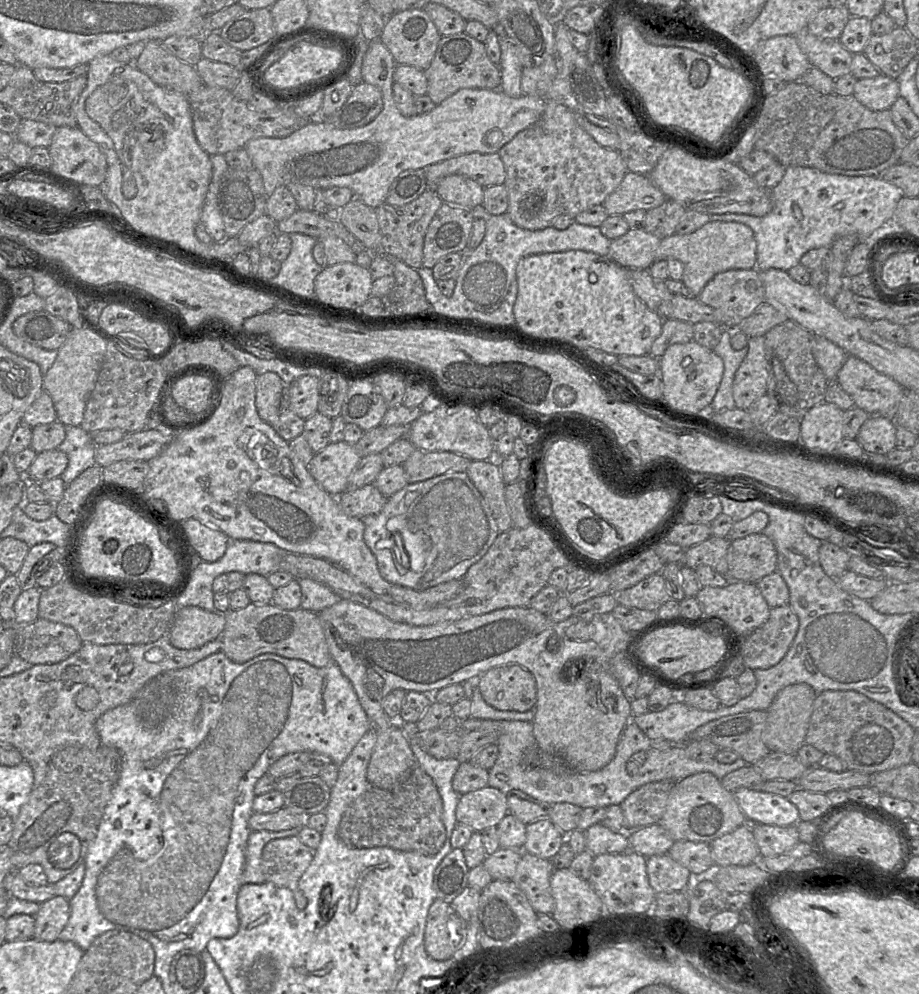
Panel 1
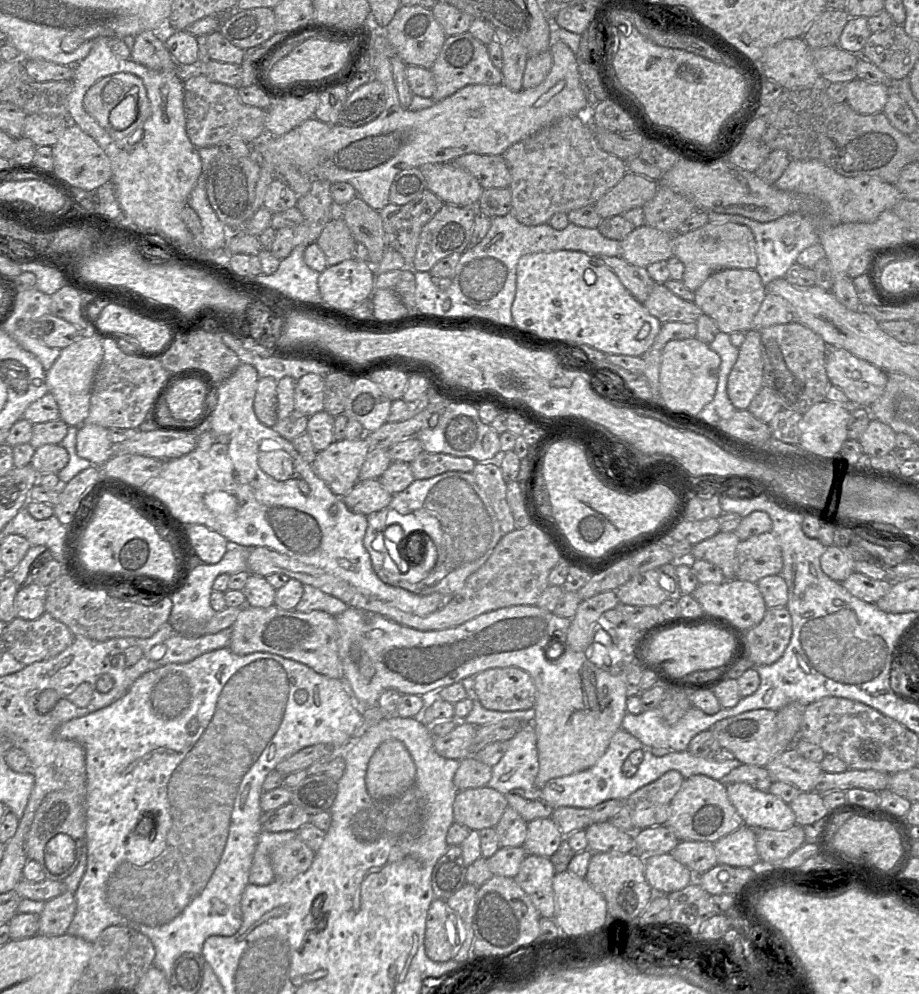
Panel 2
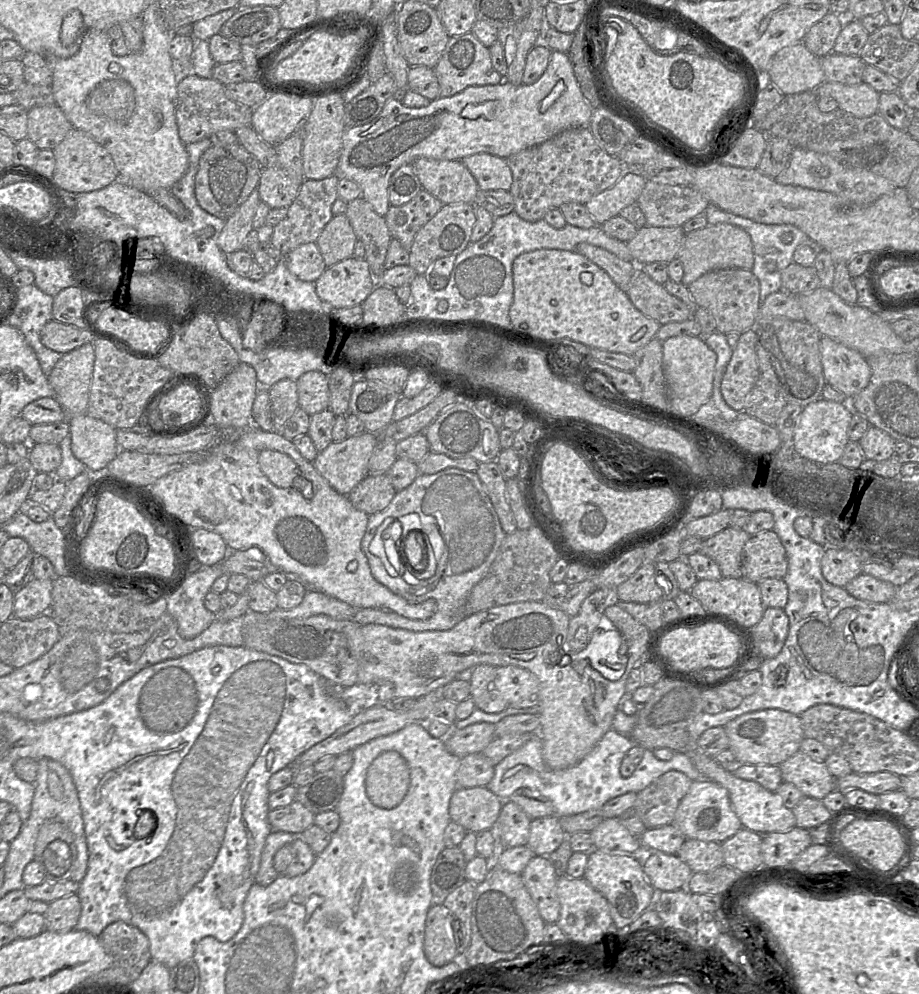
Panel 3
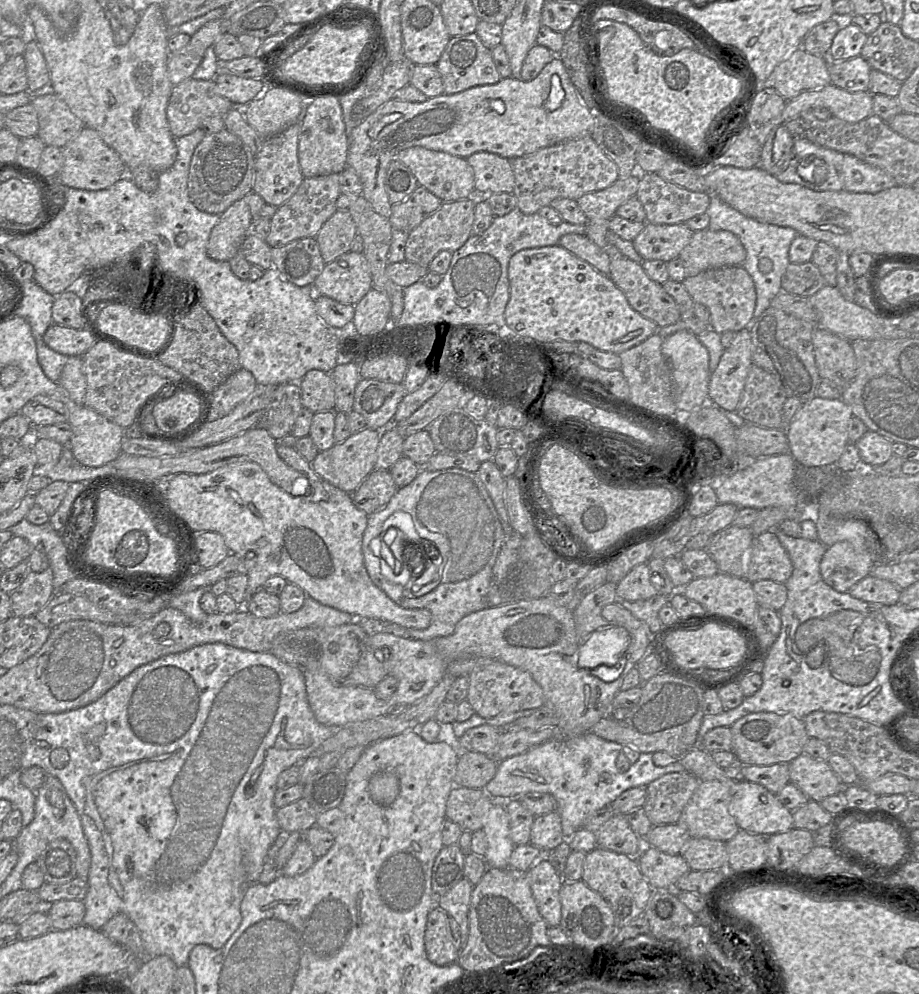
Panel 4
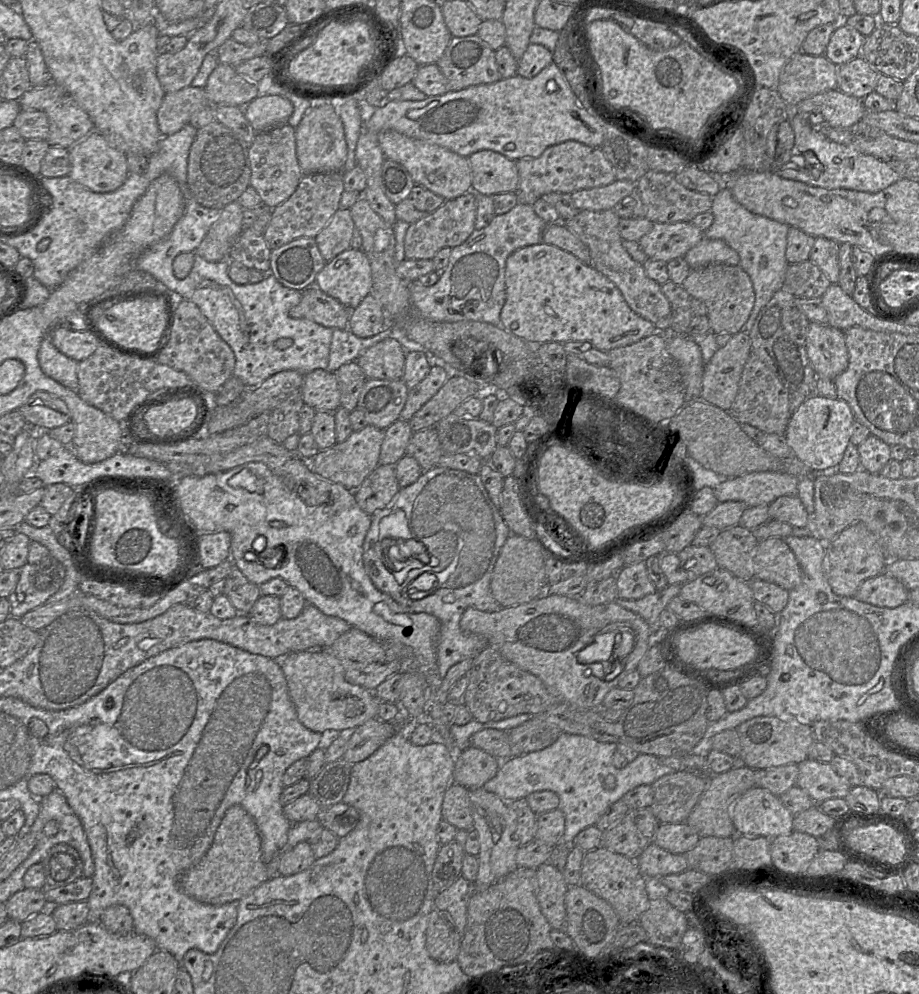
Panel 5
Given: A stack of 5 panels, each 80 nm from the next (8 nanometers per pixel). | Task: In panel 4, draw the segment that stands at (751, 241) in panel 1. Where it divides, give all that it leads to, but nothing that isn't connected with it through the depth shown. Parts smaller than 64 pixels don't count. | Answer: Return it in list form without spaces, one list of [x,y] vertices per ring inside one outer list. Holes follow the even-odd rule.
[[[706,228],[694,232],[679,258],[686,269],[687,277],[710,268],[742,265],[746,258],[746,249],[734,233]]]

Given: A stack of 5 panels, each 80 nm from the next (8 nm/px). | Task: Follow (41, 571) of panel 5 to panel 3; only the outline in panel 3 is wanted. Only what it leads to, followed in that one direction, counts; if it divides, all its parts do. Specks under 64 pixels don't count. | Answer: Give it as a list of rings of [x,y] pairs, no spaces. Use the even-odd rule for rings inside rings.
[[[33,578],[22,589],[14,592],[13,616],[31,620],[47,613],[51,606],[53,580]]]

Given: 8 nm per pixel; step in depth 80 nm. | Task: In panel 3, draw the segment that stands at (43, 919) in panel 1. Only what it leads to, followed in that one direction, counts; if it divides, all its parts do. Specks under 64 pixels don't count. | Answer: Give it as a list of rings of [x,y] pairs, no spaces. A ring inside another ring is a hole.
[[[77,894],[68,895],[49,903],[45,914],[46,930],[61,932],[75,928],[82,910]]]

